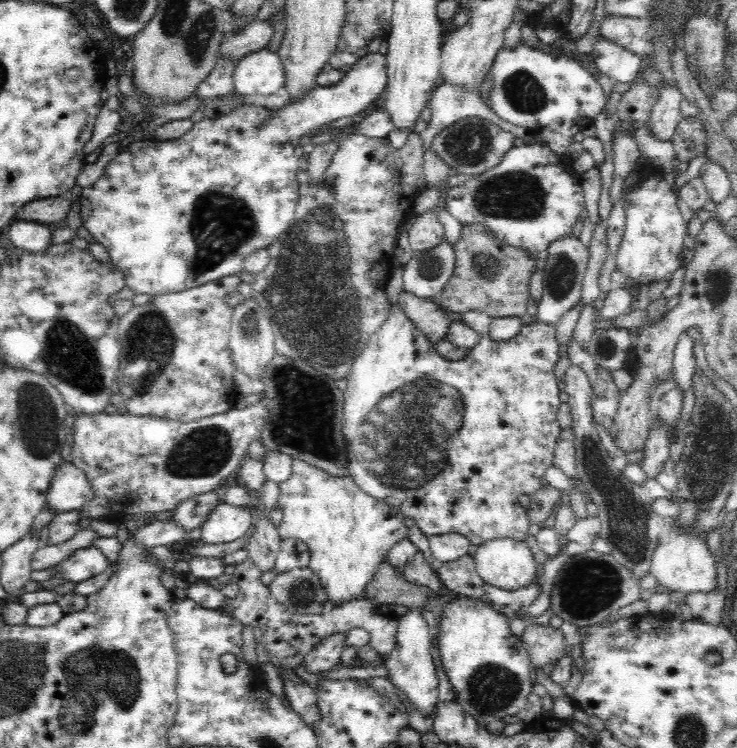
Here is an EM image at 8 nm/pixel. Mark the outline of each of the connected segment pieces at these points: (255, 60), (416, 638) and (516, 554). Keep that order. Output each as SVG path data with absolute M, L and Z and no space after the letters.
M266 49L243 56L233 70L233 86L237 94L247 99L255 99L258 94L260 96L276 94L280 88L285 87L285 71L280 57Z
M414 608L408 610L404 616L400 617L398 628L396 628L396 640L394 646L387 650L389 656L385 663L389 671L388 680L399 686L410 700L429 716L430 709L438 702L437 679L430 651L430 630L430 626L422 618L420 610Z
M500 538L489 540L479 546L473 560L482 580L502 590L514 592L514 590L526 588L536 580L537 561L529 546L519 540Z

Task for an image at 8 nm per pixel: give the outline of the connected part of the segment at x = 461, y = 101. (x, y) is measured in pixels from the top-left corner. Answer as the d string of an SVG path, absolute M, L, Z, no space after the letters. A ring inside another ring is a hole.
M438 84L431 94L428 105L432 111L431 120L427 124L426 129L419 134L419 137L424 141L424 149L432 147L434 136L436 136L440 130L463 118L471 116L486 119L503 129L508 129L520 144L537 144L543 142L543 137L541 135L534 136L528 132L527 128L514 126L514 124L502 120L492 109L491 111L490 109L487 109L482 102L482 99L479 97L478 92L475 90L456 89L456 87Z

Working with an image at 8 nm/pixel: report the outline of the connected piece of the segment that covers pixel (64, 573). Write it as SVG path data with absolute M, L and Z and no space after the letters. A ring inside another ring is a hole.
M88 547L74 552L70 558L54 567L59 571L56 577L79 583L105 572L109 564L108 558L98 548Z

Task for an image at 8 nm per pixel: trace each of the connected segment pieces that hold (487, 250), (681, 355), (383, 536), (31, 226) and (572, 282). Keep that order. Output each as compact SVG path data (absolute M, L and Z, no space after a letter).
M486 223L461 224L453 249L455 267L436 304L445 311L461 313L474 309L492 318L519 318L526 314L529 283L536 271L536 259L526 249L498 239L498 233L490 231Z
M684 331L678 342L675 344L673 352L673 381L681 392L688 392L691 387L691 378L696 364L692 354L693 339Z
M293 459L288 480L278 483L278 509L284 515L279 532L281 540L301 540L308 547L311 557L309 568L322 583L328 593L328 603L352 601L356 594L361 594L370 580L382 556L387 556L390 548L399 540L407 539L409 529L405 526L404 516L388 503L377 500L362 491L352 477L333 477L329 472L306 464L303 460Z
M14 221L8 228L8 236L16 248L37 253L50 245L51 232L44 224L32 221Z
M571 232L550 241L545 247L545 263L540 270L543 276L543 293L537 306L536 322L554 326L562 315L580 300L590 249L580 241L580 237L574 237Z

